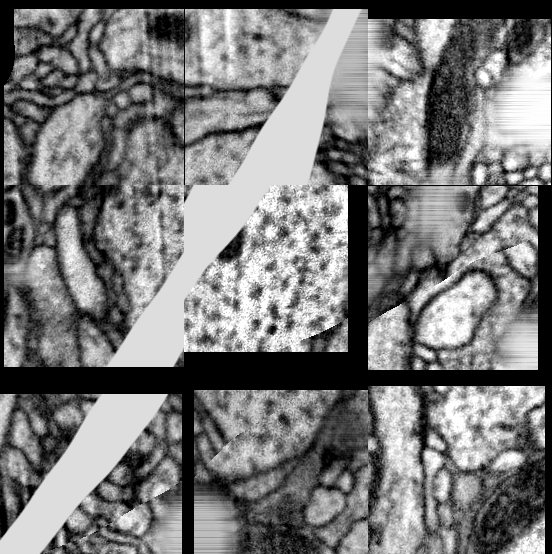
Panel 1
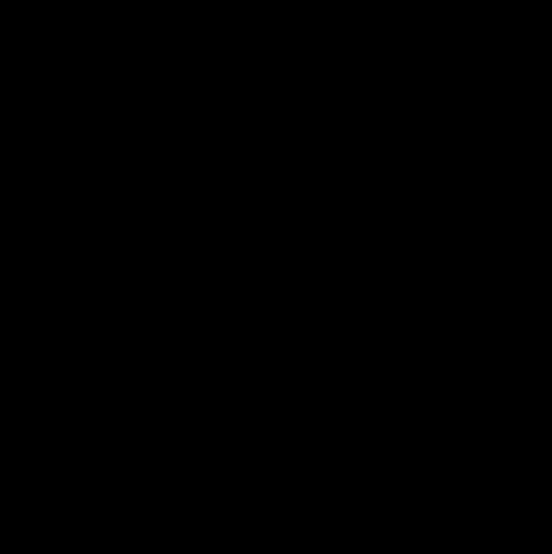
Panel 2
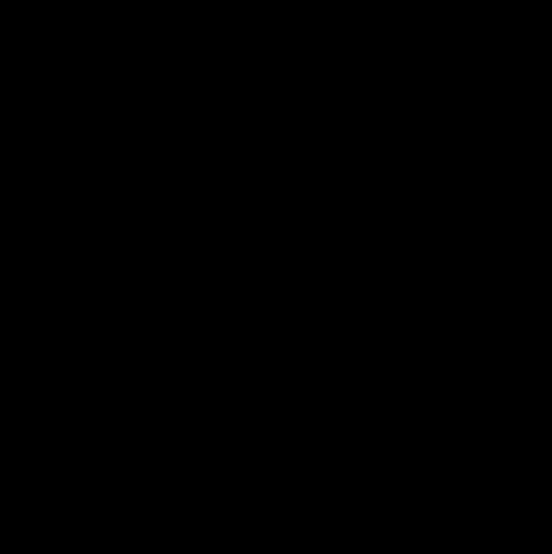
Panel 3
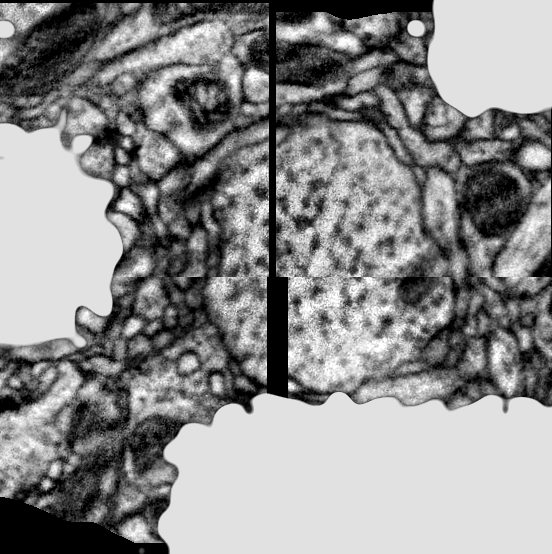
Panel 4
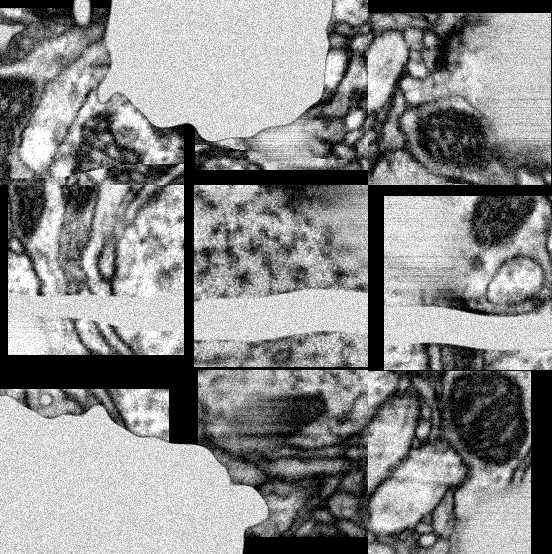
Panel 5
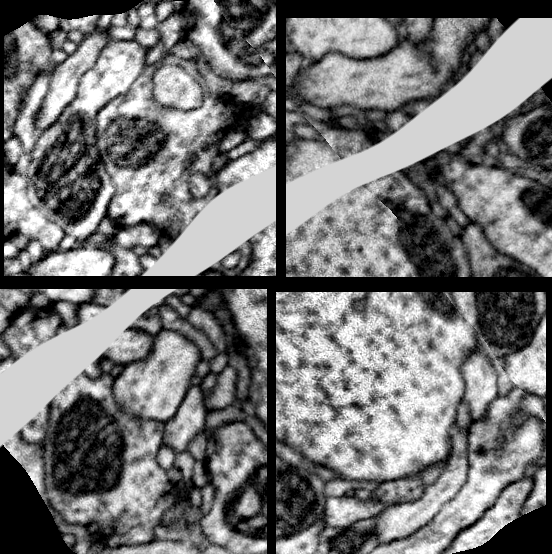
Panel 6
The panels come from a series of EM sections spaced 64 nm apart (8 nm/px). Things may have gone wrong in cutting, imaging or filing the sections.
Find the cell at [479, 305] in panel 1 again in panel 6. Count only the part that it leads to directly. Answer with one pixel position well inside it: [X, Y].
[156, 385]

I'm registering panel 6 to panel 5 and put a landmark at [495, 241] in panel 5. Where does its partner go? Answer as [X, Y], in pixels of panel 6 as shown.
[150, 132]

